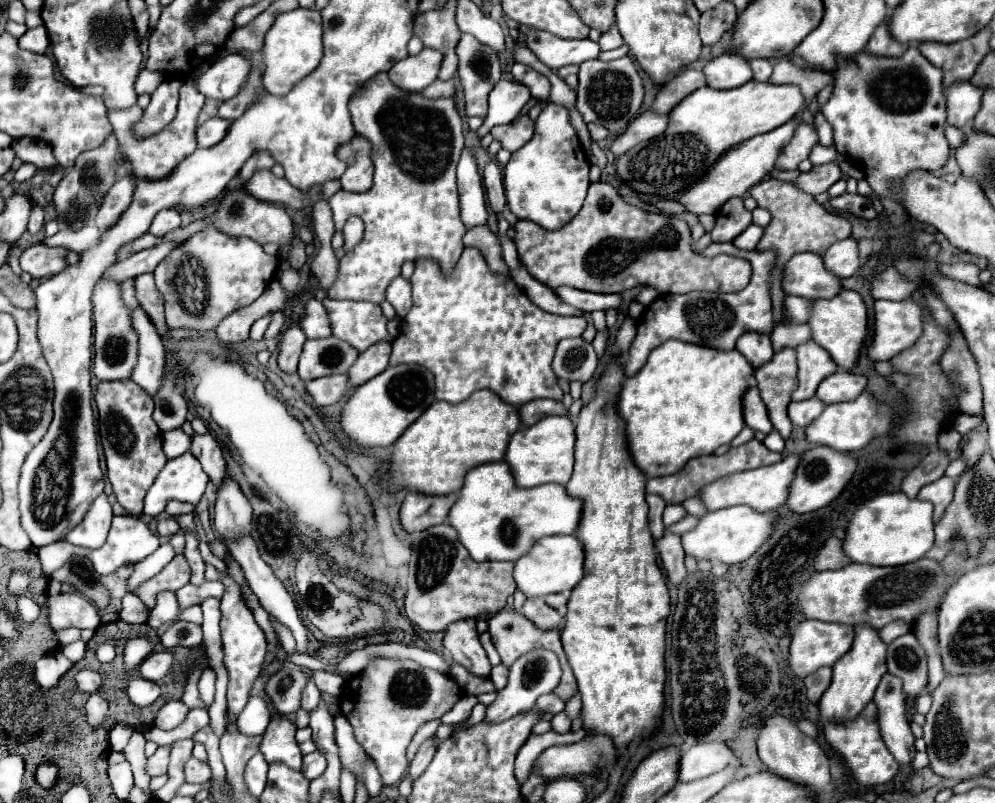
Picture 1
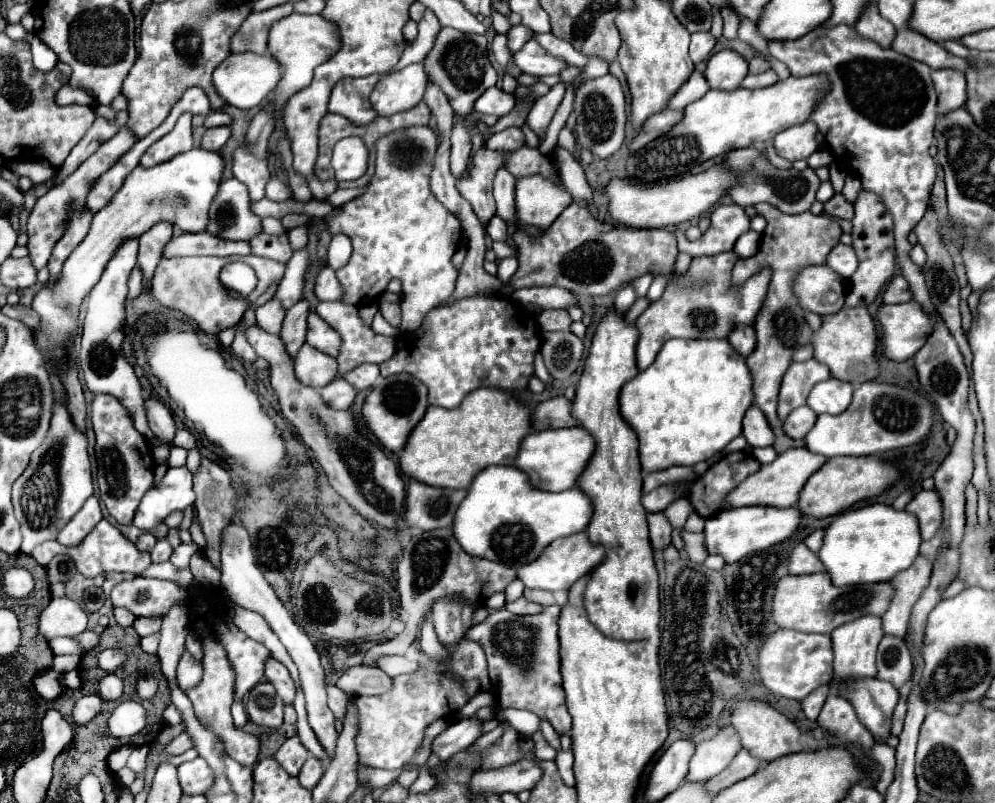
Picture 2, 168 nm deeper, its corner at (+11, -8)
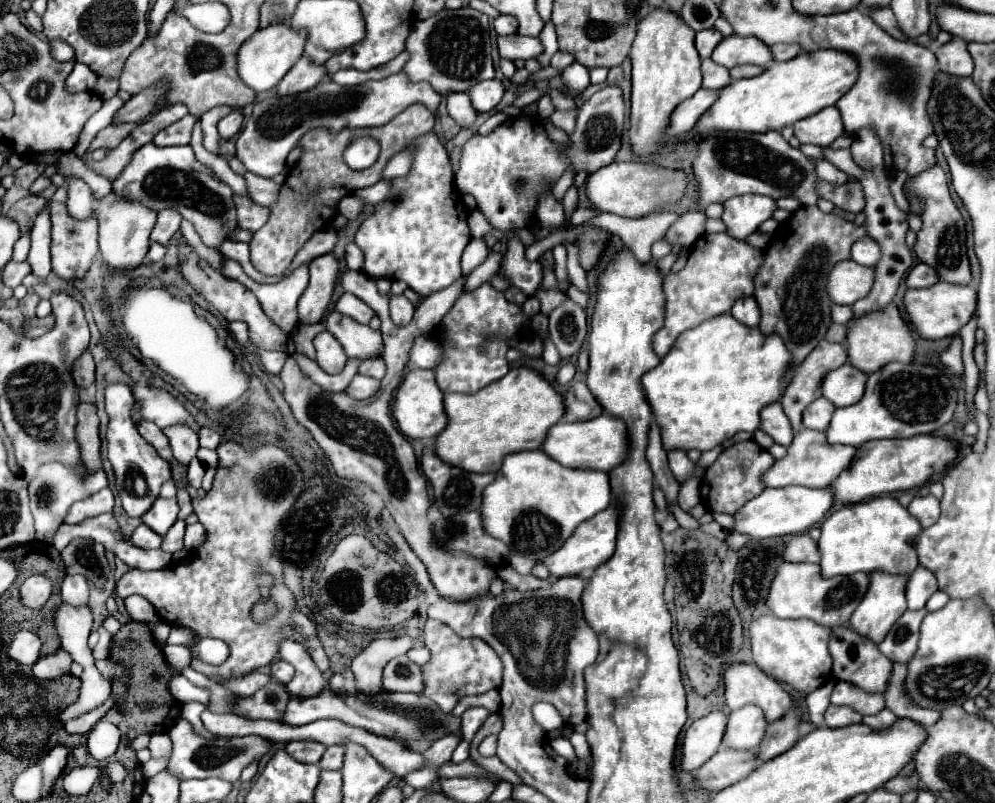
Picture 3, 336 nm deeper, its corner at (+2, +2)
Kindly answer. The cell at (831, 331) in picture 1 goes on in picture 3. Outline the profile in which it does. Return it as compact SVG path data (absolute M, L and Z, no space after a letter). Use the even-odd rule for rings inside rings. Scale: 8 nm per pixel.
M890 304L884 310L876 310L872 314L854 318L846 338L846 348L848 348L850 362L858 370L872 374L874 370L880 370L888 362L912 362L916 354L916 338L910 324L902 318L900 308Z

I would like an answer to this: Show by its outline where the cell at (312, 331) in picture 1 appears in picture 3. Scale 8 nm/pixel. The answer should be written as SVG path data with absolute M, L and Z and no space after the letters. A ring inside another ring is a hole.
M330 312L326 316L326 330L336 336L336 340L344 346L350 358L358 358L358 360L382 358L384 342L378 330L358 324L340 312Z

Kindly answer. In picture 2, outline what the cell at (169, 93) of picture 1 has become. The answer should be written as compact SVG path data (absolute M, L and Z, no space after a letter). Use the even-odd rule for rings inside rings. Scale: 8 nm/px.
M121 126L117 130L117 136L103 142L101 148L73 172L73 176L69 176L65 182L53 186L45 196L41 196L37 200L35 208L29 214L29 222L27 222L29 256L33 258L33 266L37 270L41 270L49 262L49 256L53 252L53 244L57 244L57 240L61 238L61 232L65 232L65 220L69 220L71 202L79 202L85 206L87 204L85 196L89 194L89 188L93 186L93 180L97 180L97 176L101 176L101 172L107 172L117 162L117 156L121 156L121 152L127 152L135 142L137 142L137 136L133 136L133 132L125 132L125 126Z

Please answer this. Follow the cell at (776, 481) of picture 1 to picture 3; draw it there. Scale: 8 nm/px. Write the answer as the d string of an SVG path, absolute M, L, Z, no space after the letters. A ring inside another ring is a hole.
M804 428L794 436L794 442L788 446L788 454L782 460L776 460L776 464L764 474L762 480L768 488L782 488L790 484L806 488L824 488L834 482L834 478L838 478L838 474L846 466L850 466L856 450L856 446L830 446L830 442L826 442L826 432Z

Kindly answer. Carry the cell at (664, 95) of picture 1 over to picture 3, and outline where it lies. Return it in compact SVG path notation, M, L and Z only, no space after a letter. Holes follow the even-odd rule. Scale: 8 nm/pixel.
M712 58L702 60L702 74L704 74L704 88L712 88L712 90L722 90L724 86L728 86L732 82L728 68L718 66Z

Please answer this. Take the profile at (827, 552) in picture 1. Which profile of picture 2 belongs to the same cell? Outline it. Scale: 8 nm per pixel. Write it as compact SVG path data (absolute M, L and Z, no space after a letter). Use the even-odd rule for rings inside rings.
M803 542L795 546L789 558L789 572L791 574L815 574L815 572L825 572L825 566L821 564L819 556L811 552Z

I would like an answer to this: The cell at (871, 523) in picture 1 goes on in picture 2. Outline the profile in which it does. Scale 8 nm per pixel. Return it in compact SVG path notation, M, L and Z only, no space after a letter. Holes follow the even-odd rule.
M869 504L839 514L827 526L819 558L831 574L833 584L869 584L891 580L897 572L909 568L919 554L919 546L921 534L917 516L887 504Z

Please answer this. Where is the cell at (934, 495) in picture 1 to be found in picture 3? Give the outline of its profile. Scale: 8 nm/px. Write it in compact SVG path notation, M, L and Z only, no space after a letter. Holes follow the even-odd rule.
M932 494L916 496L912 500L912 504L908 506L908 512L914 518L918 518L922 528L928 528L928 526L932 526L940 518L940 502Z

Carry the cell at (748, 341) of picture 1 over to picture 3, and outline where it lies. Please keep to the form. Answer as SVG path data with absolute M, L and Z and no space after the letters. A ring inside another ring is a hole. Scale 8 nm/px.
M750 296L750 298L738 298L738 302L734 302L730 314L738 322L742 322L742 324L746 324L750 328L756 328L758 322L760 322L760 310L758 310L758 304L754 302L754 296Z

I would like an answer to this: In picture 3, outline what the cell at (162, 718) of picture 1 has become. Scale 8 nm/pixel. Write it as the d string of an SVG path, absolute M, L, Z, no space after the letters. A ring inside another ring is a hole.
M176 674L176 676L170 680L168 688L170 688L172 696L174 696L178 702L182 702L182 704L186 704L186 702L190 702L190 700L198 700L198 702L206 704L206 702L210 700L210 690L194 686L194 684L188 682L182 674Z

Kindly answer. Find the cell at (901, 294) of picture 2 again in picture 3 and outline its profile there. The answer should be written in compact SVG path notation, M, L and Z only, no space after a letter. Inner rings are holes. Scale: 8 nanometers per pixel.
M920 262L918 266L914 266L906 278L906 284L908 288L928 288L928 286L934 286L938 282L938 274L932 266L926 266L924 262Z

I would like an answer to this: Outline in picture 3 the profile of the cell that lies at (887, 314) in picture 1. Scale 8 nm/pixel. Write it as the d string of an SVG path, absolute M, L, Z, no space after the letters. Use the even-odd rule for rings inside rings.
M938 282L930 288L908 290L904 296L904 306L908 312L908 320L918 332L918 336L928 340L940 340L958 334L960 328L970 322L970 318L976 312L976 288L972 284L958 286L958 284Z

